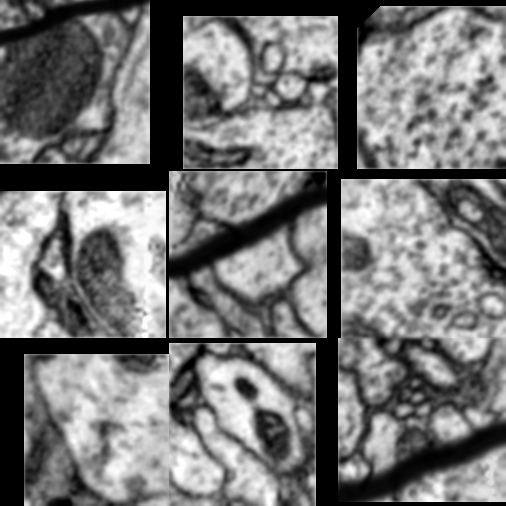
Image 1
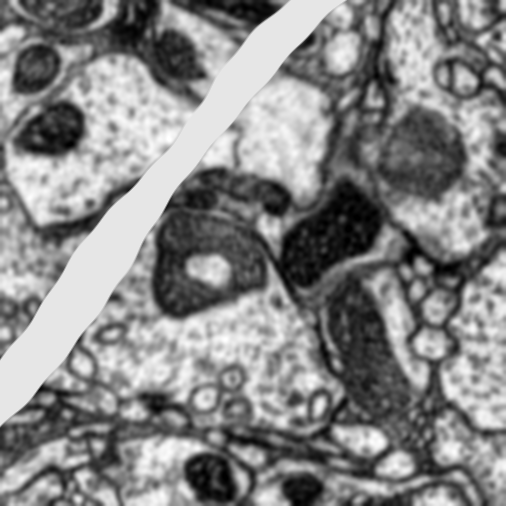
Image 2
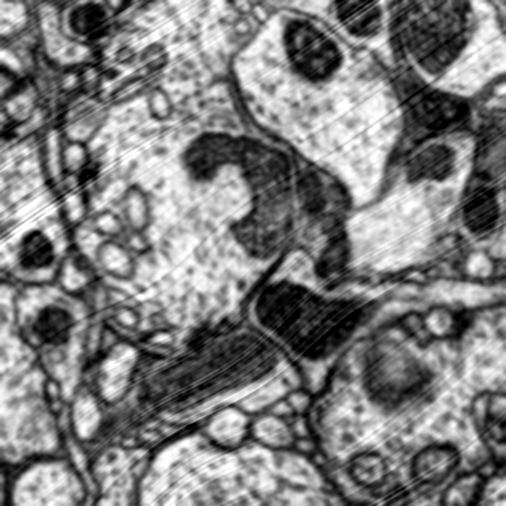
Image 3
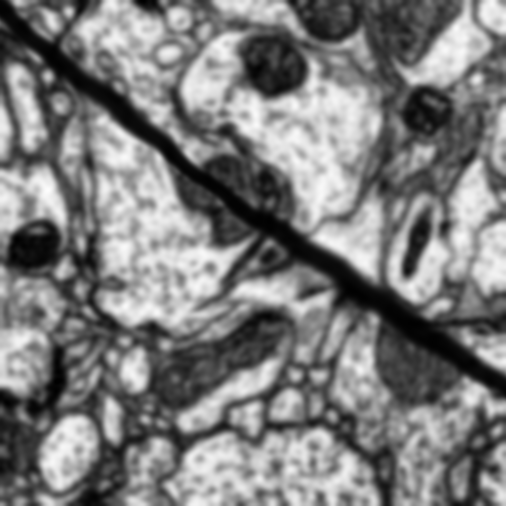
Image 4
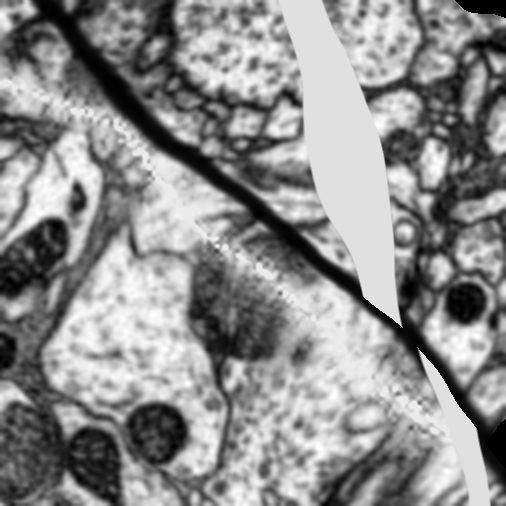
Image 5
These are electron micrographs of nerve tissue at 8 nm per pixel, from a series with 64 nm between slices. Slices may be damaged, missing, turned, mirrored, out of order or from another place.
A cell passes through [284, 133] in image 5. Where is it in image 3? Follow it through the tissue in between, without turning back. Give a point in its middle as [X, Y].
[230, 426]

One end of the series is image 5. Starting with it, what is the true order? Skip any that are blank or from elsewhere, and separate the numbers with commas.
5, 1, 4, 2, 3

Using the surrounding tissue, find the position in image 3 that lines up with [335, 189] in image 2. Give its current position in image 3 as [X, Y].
[336, 312]

